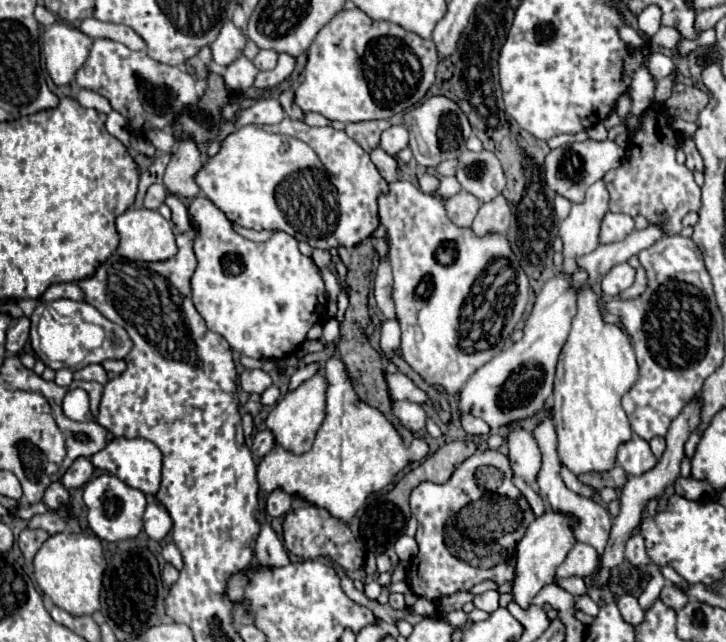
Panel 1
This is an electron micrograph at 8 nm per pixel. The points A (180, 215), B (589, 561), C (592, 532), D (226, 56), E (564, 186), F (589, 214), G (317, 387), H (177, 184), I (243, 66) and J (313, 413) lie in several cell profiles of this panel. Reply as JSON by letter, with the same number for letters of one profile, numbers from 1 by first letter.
{"A":1,"B":2,"C":3,"D":4,"E":5,"F":6,"G":7,"H":8,"I":9,"J":7}

